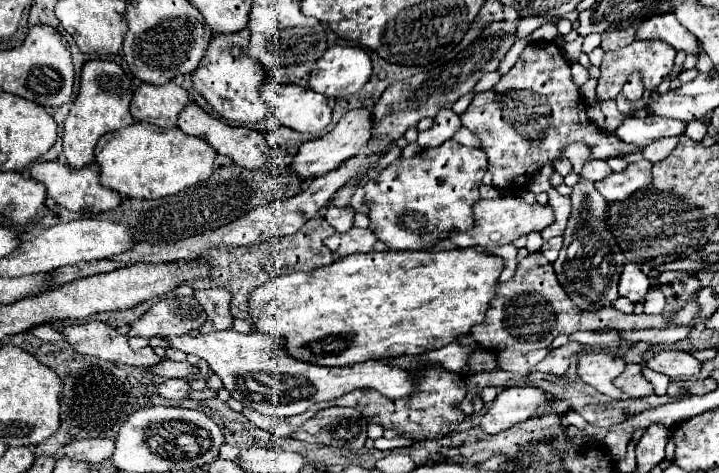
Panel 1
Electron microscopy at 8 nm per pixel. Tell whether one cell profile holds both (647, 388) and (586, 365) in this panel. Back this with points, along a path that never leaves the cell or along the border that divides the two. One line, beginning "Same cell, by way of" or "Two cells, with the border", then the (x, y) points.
Two cells, with the border (622, 392), (620, 388), (617, 388), (613, 384), (613, 380), (617, 376), (619, 376), (619, 374), (621, 374), (623, 370), (625, 370), (626, 364)

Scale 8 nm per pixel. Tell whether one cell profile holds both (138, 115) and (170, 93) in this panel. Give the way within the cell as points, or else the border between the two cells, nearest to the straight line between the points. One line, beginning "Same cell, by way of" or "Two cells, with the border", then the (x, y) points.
Same cell, by way of (157, 96)

